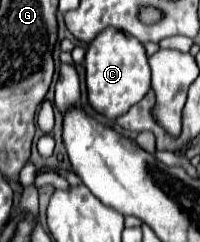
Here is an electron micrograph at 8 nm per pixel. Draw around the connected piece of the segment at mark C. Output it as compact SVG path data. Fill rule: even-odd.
M106 28L90 42L84 66L86 66L88 102L98 114L110 120L116 120L118 116L128 112L150 90L150 66L144 46L134 36L120 32L116 28Z

